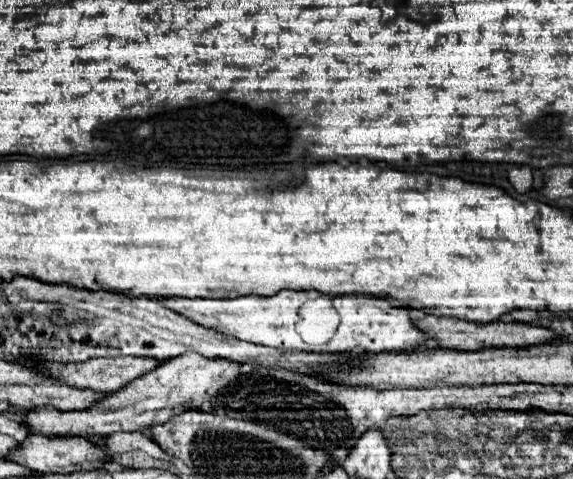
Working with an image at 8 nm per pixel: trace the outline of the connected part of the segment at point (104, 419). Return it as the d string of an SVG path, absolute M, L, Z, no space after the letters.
M197 353L181 355L171 361L159 363L155 371L149 371L149 375L141 375L139 379L133 379L127 383L127 387L106 394L104 399L89 409L81 411L59 411L55 407L51 409L39 409L25 415L25 421L29 423L33 433L43 435L81 435L81 437L103 437L111 435L115 431L143 431L147 427L167 423L175 415L197 409L201 403L211 401L227 383L235 381L241 375L239 363L229 363L225 359L207 359Z

